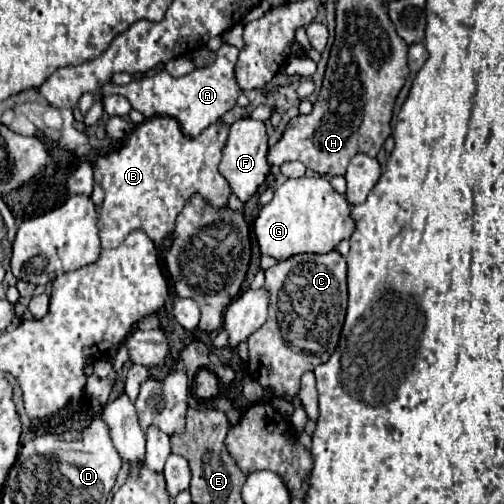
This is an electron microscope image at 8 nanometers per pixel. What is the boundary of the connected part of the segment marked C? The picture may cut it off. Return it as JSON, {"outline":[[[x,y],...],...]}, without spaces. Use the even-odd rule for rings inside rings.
{"outline":[[[336,252],[328,254],[300,254],[288,260],[280,260],[276,266],[266,270],[266,284],[270,292],[270,316],[262,328],[248,338],[248,370],[258,372],[262,388],[272,388],[272,394],[292,400],[300,390],[300,378],[304,372],[312,372],[318,364],[328,362],[338,346],[338,338],[346,316],[346,260]]]}

